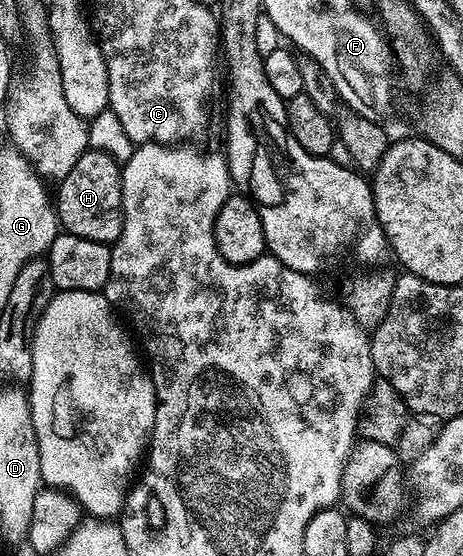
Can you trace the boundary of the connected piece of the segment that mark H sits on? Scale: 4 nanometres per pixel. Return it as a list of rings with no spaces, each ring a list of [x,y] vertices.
[[[87,149],[72,171],[57,184],[56,210],[61,230],[113,245],[122,232],[122,168],[108,153]]]

